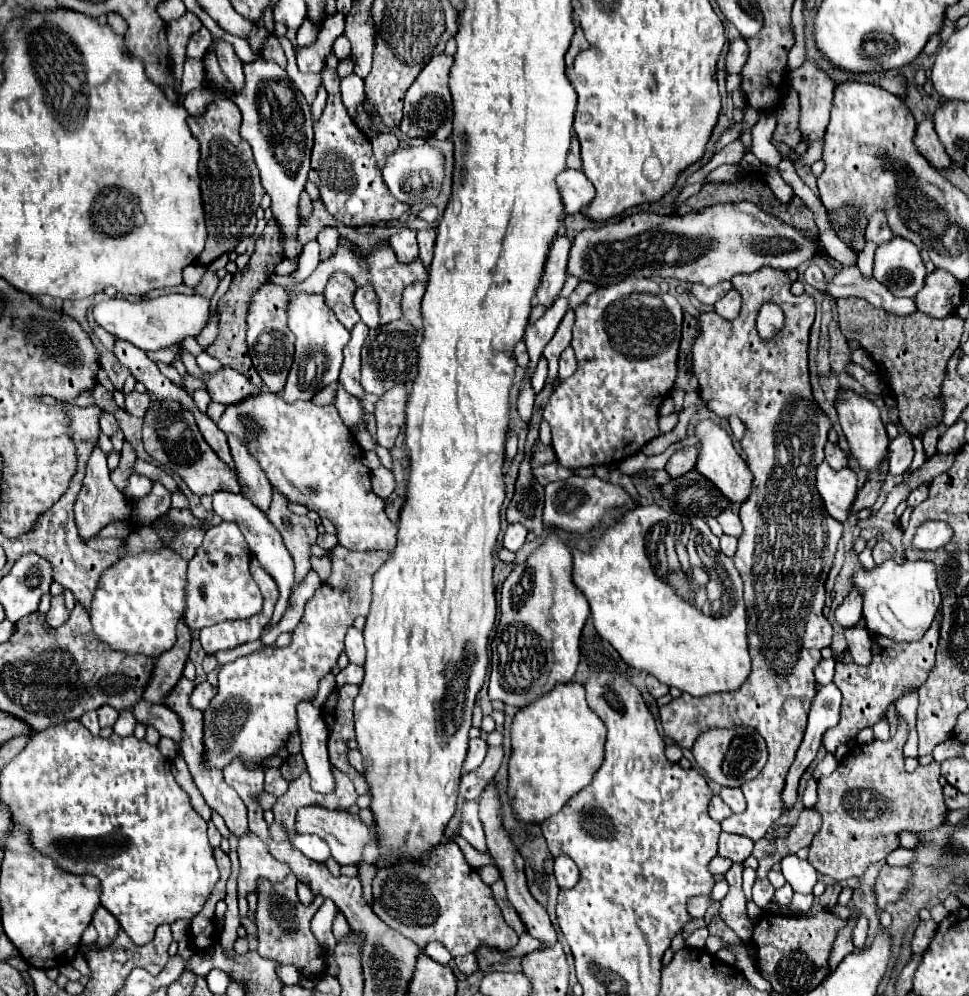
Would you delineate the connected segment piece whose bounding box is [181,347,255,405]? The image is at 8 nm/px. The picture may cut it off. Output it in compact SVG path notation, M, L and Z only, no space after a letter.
M181 347L181 361L189 375L193 375L205 383L205 387L211 395L211 401L229 405L229 403L239 403L247 395L255 393L255 387L243 375L239 375L239 371L235 371L235 369L224 368L213 373L199 369L195 357L185 347Z

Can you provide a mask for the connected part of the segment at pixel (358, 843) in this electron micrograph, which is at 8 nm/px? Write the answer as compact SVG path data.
M303 807L297 813L297 831L315 833L331 847L331 855L339 863L363 863L363 847L369 843L369 827L349 811L329 811L323 807Z

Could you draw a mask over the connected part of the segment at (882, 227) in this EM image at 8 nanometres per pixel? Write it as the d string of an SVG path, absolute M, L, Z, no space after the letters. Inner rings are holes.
M875 213L869 221L869 227L865 231L865 243L875 243L877 247L891 241L893 239L893 233L891 229L887 227L887 219L885 219L885 213Z

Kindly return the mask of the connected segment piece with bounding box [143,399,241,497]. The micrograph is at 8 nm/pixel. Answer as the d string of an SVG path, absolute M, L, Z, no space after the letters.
M151 399L151 407L145 415L145 425L143 425L143 443L145 451L153 459L169 467L173 473L177 473L195 495L203 497L203 495L213 495L215 491L241 493L235 471L227 463L223 463L215 455L215 451L211 451L201 431L197 429L193 415L187 409L183 409L179 403Z

